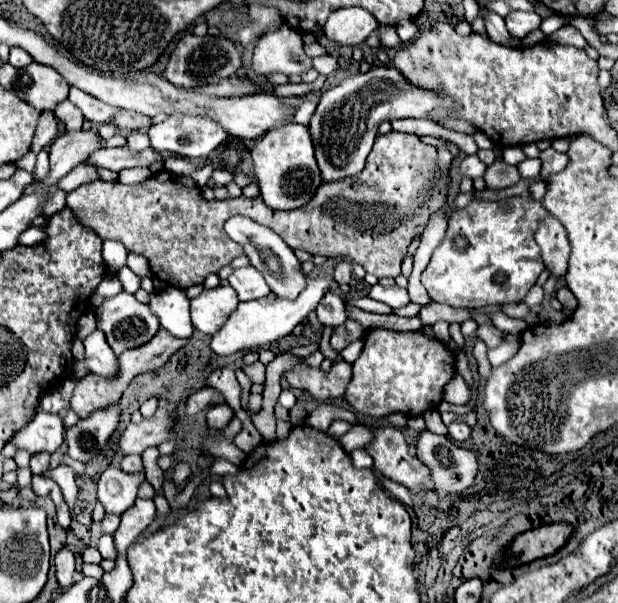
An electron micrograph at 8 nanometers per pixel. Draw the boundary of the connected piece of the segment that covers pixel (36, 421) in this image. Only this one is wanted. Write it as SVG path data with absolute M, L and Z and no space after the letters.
M38 410L32 422L28 422L24 430L18 430L10 442L16 446L16 450L26 450L30 456L38 452L52 454L64 442L62 416Z

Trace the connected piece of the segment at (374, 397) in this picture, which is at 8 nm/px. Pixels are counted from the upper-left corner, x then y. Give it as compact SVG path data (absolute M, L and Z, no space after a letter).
M372 328L364 334L364 350L352 364L354 376L346 388L348 404L372 418L384 418L392 412L404 416L422 416L426 410L436 410L442 402L444 386L456 374L456 356L434 336L422 332L394 332Z

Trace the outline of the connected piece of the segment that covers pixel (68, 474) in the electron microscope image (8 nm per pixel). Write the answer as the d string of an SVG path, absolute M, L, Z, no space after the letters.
M64 464L64 466L58 466L56 470L48 470L46 476L50 476L50 478L64 490L66 502L68 502L70 508L72 508L72 504L76 502L76 484L74 484L74 480L70 480L70 478L74 478L74 472L70 470L70 466Z

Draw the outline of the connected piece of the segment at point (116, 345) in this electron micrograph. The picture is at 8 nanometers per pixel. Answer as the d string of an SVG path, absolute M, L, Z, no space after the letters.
M120 292L112 298L108 298L98 310L96 310L96 320L98 320L98 328L104 332L106 342L110 344L110 348L114 350L116 356L120 356L124 350L130 348L138 348L142 344L146 344L160 328L158 316L152 314L148 304L142 304L134 298L134 294L126 294Z

